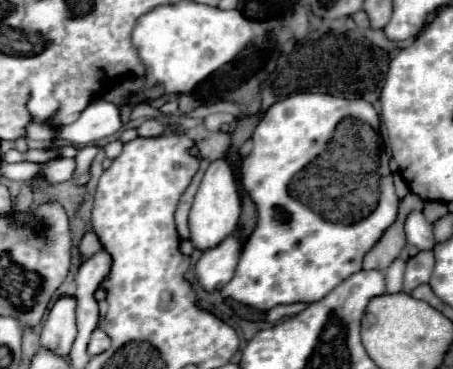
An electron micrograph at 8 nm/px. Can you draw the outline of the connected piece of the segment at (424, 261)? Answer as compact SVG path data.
M418 252L414 258L410 258L404 276L404 292L412 292L420 284L426 284L432 276L432 270L434 270L432 252Z

